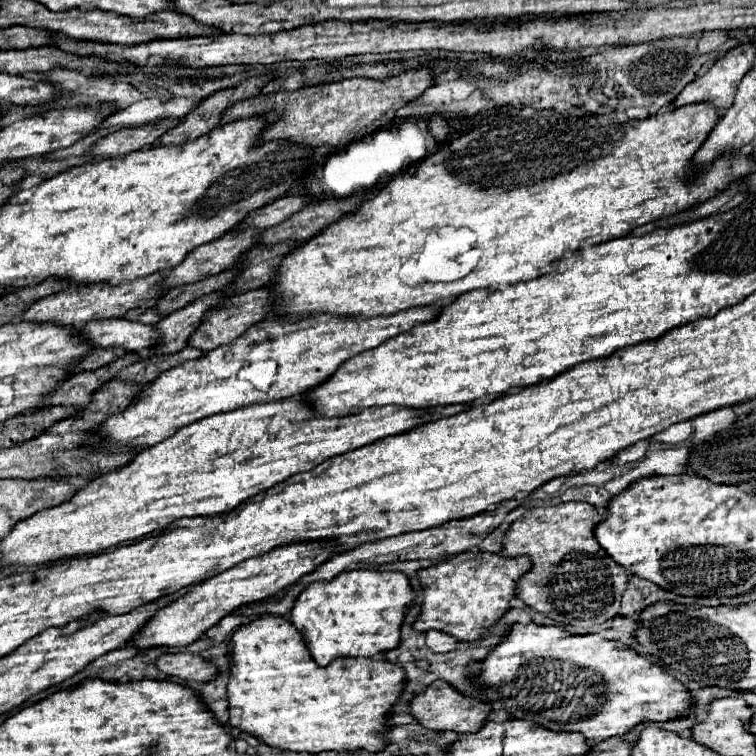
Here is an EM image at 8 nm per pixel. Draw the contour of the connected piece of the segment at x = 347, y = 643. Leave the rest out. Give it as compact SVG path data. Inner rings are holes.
M352 570L330 582L310 584L296 600L290 620L304 636L318 666L336 658L372 658L378 652L398 648L400 628L416 594L404 572Z

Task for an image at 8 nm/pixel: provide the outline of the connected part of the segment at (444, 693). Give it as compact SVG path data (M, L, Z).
M436 680L434 684L430 684L428 690L424 694L418 694L412 700L412 706L410 706L410 714L422 726L426 726L430 730L438 730L438 732L454 730L454 732L460 732L460 734L478 732L478 728L486 722L488 712L490 712L490 702L464 696L456 688L452 688L446 680Z

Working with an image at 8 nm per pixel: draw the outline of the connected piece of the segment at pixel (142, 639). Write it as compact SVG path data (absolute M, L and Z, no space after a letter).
M308 542L308 544L288 544L286 548L274 548L274 552L266 552L266 556L250 558L234 568L196 584L182 592L176 602L162 606L150 620L144 624L132 638L132 644L138 650L160 648L160 646L188 646L196 642L208 628L216 626L224 616L234 612L236 608L260 600L268 600L290 584L298 582L304 574L312 572L316 566L326 562L332 554L336 554L328 542Z

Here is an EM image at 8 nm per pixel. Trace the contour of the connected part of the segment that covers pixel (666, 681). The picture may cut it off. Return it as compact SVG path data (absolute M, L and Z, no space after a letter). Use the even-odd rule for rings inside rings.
M534 622L512 626L512 632L502 640L502 644L498 644L482 662L482 672L476 682L502 690L502 704L514 714L514 718L532 720L554 732L580 732L590 742L622 736L642 722L668 722L690 716L690 708L694 704L694 696L678 678L668 674L658 662L640 656L632 648L618 646L616 642L596 634L578 636L568 634L556 626L540 626ZM598 684L606 684L604 696ZM584 698L590 698L590 714L574 716Z

